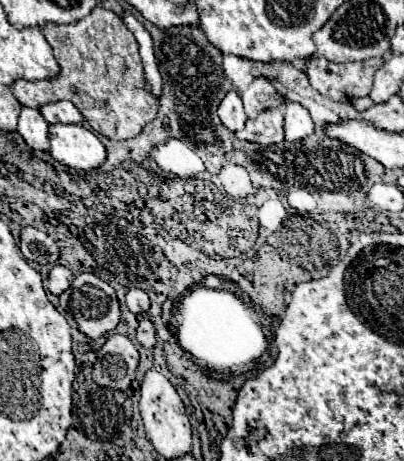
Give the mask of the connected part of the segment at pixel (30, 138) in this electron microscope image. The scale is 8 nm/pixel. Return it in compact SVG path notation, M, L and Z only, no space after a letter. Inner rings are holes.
M23 108L19 116L17 132L25 138L29 148L33 150L49 150L49 138L47 138L47 122L35 108Z

